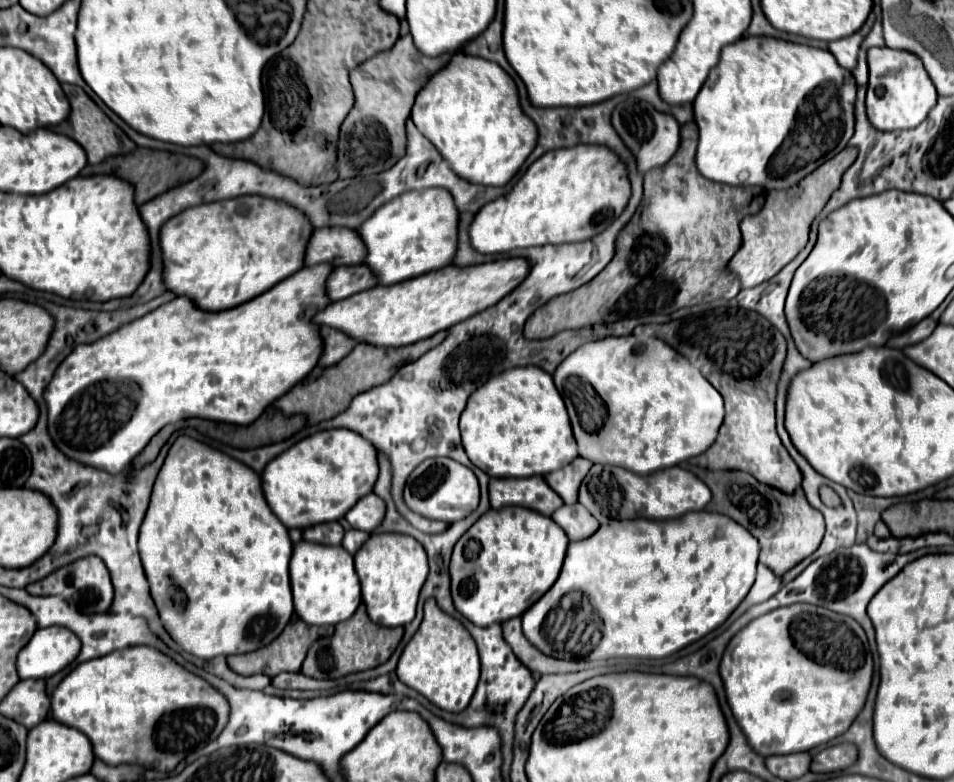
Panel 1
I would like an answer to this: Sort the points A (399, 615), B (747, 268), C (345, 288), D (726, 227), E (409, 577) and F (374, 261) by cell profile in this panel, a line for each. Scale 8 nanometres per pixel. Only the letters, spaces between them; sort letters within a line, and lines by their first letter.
A E
B
C
D
F

